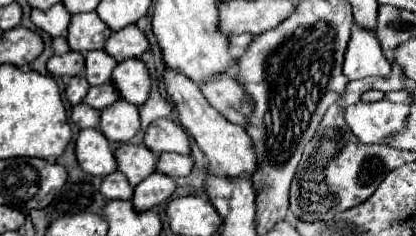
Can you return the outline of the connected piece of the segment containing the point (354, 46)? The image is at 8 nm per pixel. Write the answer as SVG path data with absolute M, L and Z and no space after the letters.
M357 27L353 29L349 47L345 51L343 73L351 81L361 77L371 77L371 75L387 77L391 73L391 63L389 59L383 57L375 33Z

